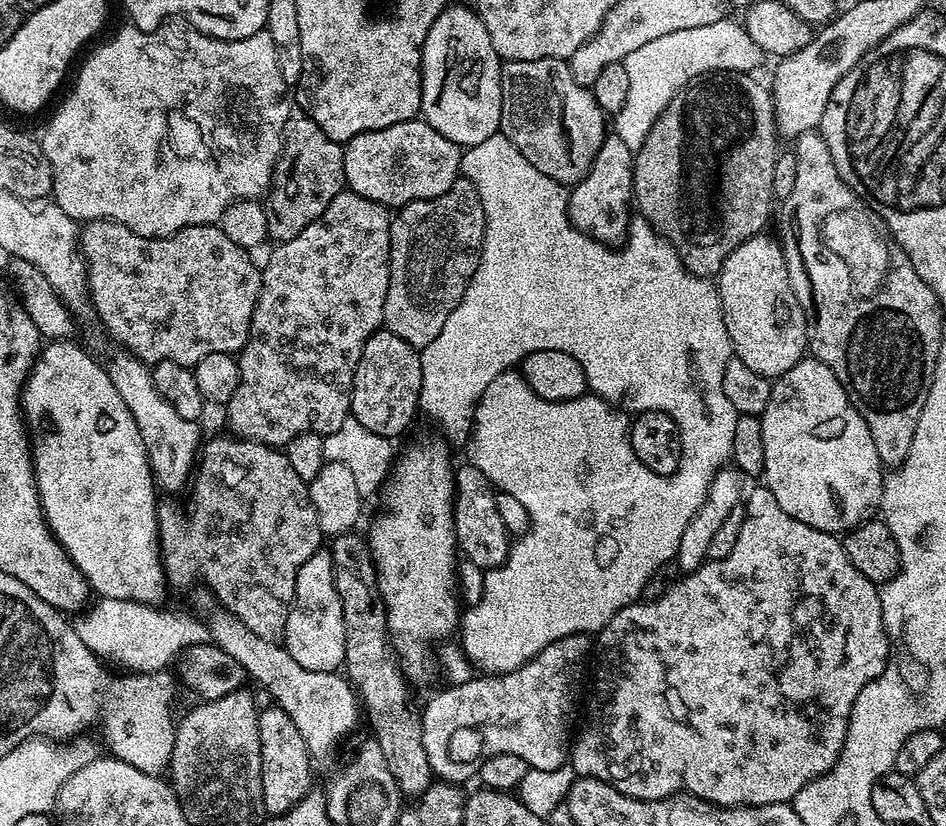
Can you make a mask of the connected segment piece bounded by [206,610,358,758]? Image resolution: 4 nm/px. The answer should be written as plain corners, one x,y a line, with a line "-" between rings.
216,610
212,621
208,620
206,625
211,636
211,643
226,650
226,654
230,654
230,658
234,658
234,662
243,666
245,673
251,679
253,676
276,699
273,701
279,708
286,710
286,714
290,714
290,722
294,722
294,726
298,726
309,753
313,757
330,755
335,750
336,743
355,726
356,712
358,716
358,697
351,683
339,671
319,672
318,670
306,670
306,666
298,666
298,662
294,662
294,658
290,658
290,654
283,646
277,642
266,642
266,638
258,638
258,634
254,634
252,630
246,630
246,626
242,626
242,622
238,622
236,616
232,616
226,611

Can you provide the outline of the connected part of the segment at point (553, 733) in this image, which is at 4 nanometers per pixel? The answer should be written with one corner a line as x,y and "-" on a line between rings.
577,634
575,636
567,636
558,642
554,642
550,646
542,649
536,657
530,662
526,662
518,670
513,672
501,672
493,675
491,678
484,678
481,684
471,682
466,685
451,685
445,687
445,692
440,692
425,708
422,708
420,721
422,722
422,742
426,746
426,758
430,758
430,766
432,767
433,777
437,781
445,784
463,785
464,780
468,780
477,775
482,766
482,762
486,762
486,758
494,758
494,754
518,754
518,758
522,758
528,763
529,768
537,768
538,770
555,771
569,759
570,756
570,736
568,740
568,715
572,712
572,707
576,704
576,679
580,676
580,671
584,668
584,663
590,660
590,640
587,635

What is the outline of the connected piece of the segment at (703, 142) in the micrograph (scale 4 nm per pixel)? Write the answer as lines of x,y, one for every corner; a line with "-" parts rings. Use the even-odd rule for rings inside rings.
710,72
685,86
672,101
680,106
680,126
682,126
682,140
680,140
680,176
682,176
682,202
684,208
680,210
682,216
674,216
674,218
682,218
682,226
680,226
680,234
678,236
686,236
692,228
694,222
700,216
700,226
704,230
706,236
690,236
686,242
680,242
676,247
682,262
696,276
712,278
719,273
720,268
726,262
726,258
733,250
742,242
749,240
751,236
761,235
765,231
764,228
768,224
768,215
772,212
772,204
774,205
774,197
772,194
772,183
774,182
774,162
778,155
778,147
776,148
776,140
778,141
778,133
776,130
776,115
772,109
772,93
767,87
764,88
756,81
755,75
747,72

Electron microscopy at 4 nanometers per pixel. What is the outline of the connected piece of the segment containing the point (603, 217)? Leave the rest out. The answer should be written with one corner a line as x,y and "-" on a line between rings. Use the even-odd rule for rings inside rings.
616,134
609,135
598,150
590,170
571,189
568,198
568,216
573,226
609,246
619,245
628,234
628,203
634,200
634,152
628,148
631,148
629,141
620,139

